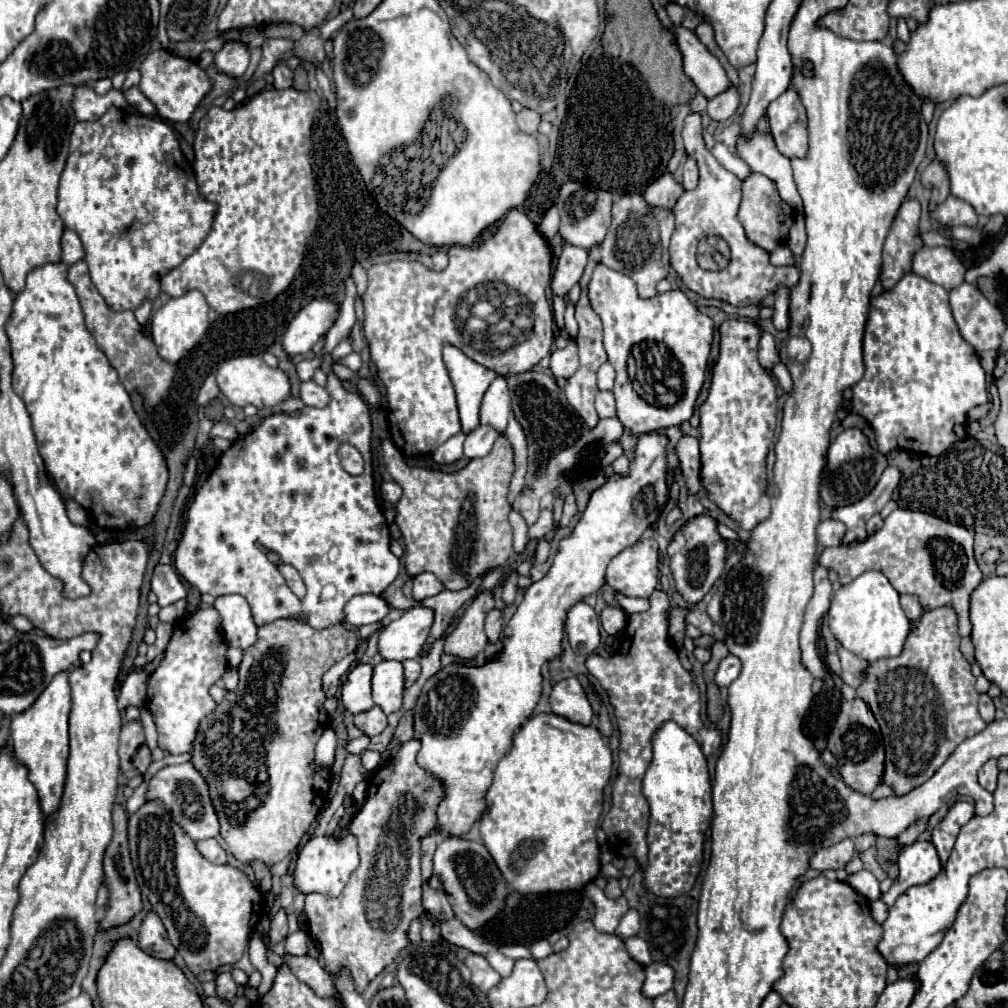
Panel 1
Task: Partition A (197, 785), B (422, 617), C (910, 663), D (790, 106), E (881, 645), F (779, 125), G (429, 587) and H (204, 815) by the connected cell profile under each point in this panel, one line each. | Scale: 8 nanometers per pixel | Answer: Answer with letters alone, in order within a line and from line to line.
A H
B
C
D F
E
G

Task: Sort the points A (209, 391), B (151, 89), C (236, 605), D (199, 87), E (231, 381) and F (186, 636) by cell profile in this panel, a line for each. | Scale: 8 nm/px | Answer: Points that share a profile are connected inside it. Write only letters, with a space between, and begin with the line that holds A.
A
B D
C
E
F

